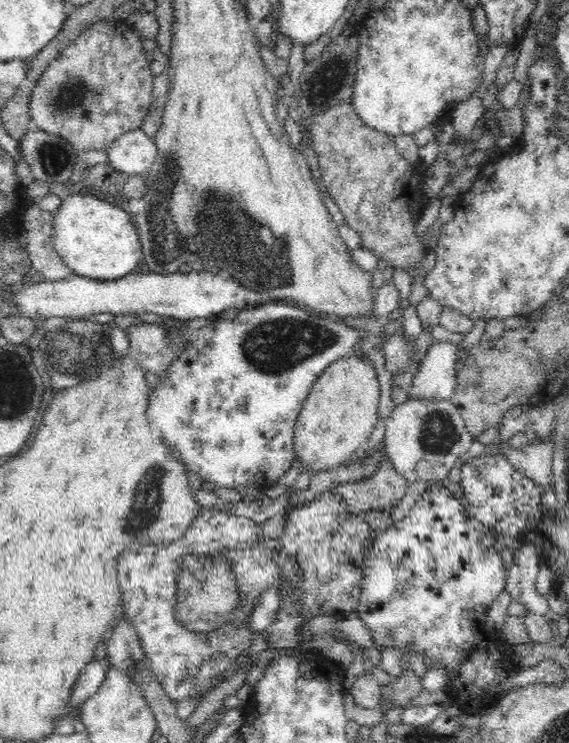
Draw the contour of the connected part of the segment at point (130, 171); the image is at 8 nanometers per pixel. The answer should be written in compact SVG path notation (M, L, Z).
M141 128L119 137L105 151L113 173L125 172L130 177L146 174L157 157L154 138L146 135Z

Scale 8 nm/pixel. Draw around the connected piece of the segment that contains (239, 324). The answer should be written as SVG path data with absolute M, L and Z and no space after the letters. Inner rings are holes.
M272 303L270 304L262 304L262 306L254 306L253 308L244 309L243 311L240 311L235 318L231 319L224 319L221 316L211 316L210 318L192 318L192 320L184 320L186 321L186 324L183 326L183 329L181 331L176 330L174 328L174 322L173 322L173 328L170 327L170 324L168 326L164 325L164 328L168 329L168 331L172 331L172 333L178 333L180 337L182 337L182 343L184 343L184 347L186 347L186 350L184 350L184 354L180 354L178 358L174 358L172 360L172 364L168 366L168 372L164 374L164 376L159 377L159 384L157 385L155 390L152 390L149 388L148 392L148 410L146 410L146 414L148 415L148 420L150 424L150 428L162 438L162 441L164 443L168 443L174 451L179 454L180 459L182 459L182 463L186 465L187 470L192 470L192 472L196 472L198 474L198 477L202 479L202 482L212 482L214 483L218 488L224 487L226 489L236 489L240 485L244 485L247 487L251 492L256 490L266 490L270 485L274 485L278 479L281 476L284 476L286 472L288 472L288 469L292 466L292 462L295 461L295 452L294 452L294 445L293 445L293 430L296 426L296 421L298 418L298 415L300 414L300 411L302 410L304 401L308 398L308 395L310 394L310 391L312 390L312 387L314 386L314 383L316 382L317 378L332 364L332 362L336 362L336 360L340 360L340 358L344 358L344 356L353 356L357 353L360 353L360 346L363 341L363 338L365 337L365 333L363 331L360 332L360 330L353 328L353 327L347 327L344 322L342 321L333 321L326 319L325 315L319 315L316 313L310 313L308 311L302 311L301 309L298 309L297 307L291 306L291 305L284 305L281 303Z

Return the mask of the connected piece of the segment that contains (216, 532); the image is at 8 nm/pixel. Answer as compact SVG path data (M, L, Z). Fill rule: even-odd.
M201 508L200 515L192 522L192 525L184 532L182 538L176 540L175 542L166 544L166 545L152 545L146 543L133 543L132 546L128 546L127 550L124 550L121 555L120 562L118 562L118 582L119 590L121 593L120 603L123 606L124 617L128 618L128 622L132 623L132 627L136 629L137 636L139 636L141 645L143 646L143 651L145 654L145 658L149 661L149 667L152 669L152 672L155 674L155 677L160 681L162 685L163 691L167 696L169 696L170 700L173 700L174 706L178 702L184 702L184 700L188 700L188 698L194 698L194 696L198 696L198 694L204 694L208 688L212 688L212 682L218 678L218 674L222 674L222 672L226 672L226 670L230 670L232 666L238 667L239 662L242 660L244 653L250 646L252 646L253 637L255 636L250 630L251 624L251 614L252 612L252 604L260 598L261 594L264 594L266 590L270 590L272 586L276 585L281 578L282 567L278 564L278 554L277 552L272 552L269 548L270 546L265 543L264 535L262 535L261 526L253 522L251 518L244 518L244 516L236 516L236 514L232 514L230 512L220 512L215 510L208 510L206 508ZM189 555L220 555L220 559L230 559L229 567L233 572L233 577L237 582L237 591L239 594L239 598L241 598L241 607L234 609L234 614L232 614L232 618L230 618L230 622L228 622L228 626L222 626L222 628L218 628L218 630L214 630L214 632L208 633L196 633L187 630L184 626L181 626L177 622L177 613L176 613L176 578L178 578L178 570L181 563L189 556Z

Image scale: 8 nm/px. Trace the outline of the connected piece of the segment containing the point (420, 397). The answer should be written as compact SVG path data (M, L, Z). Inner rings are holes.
M435 342L419 366L408 396L418 401L450 401L463 352L455 342Z

